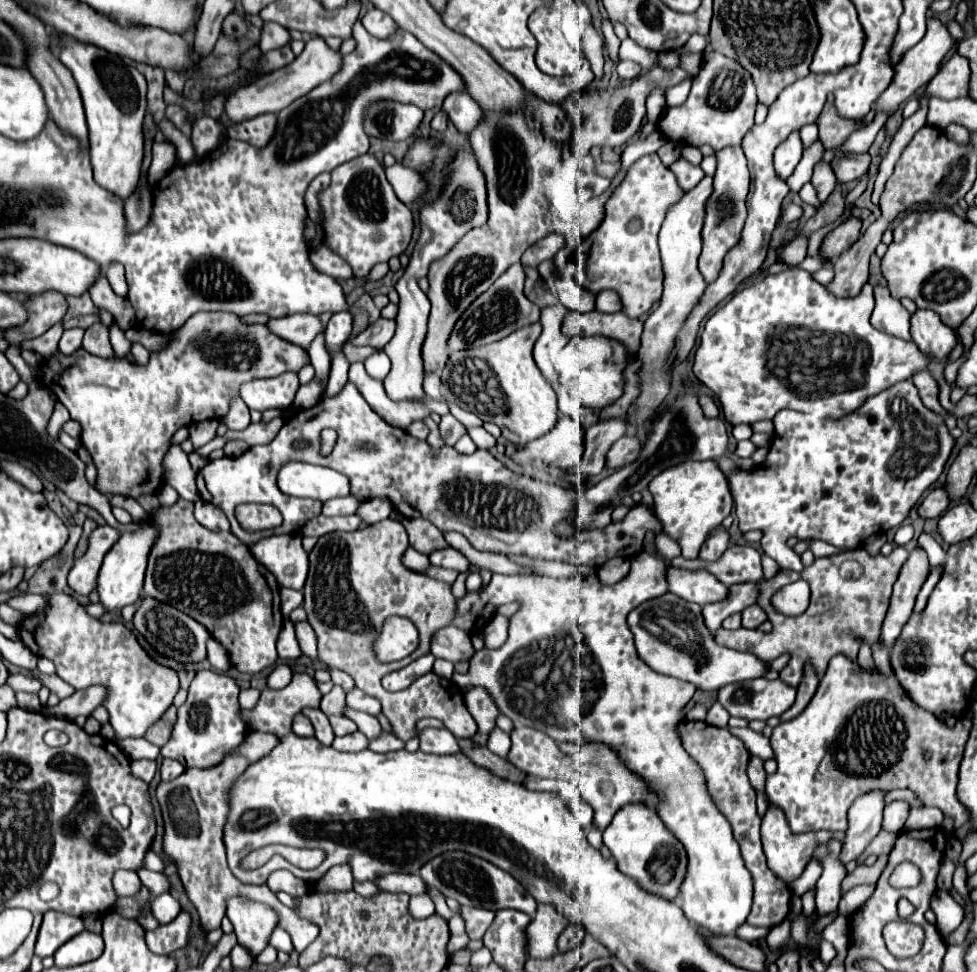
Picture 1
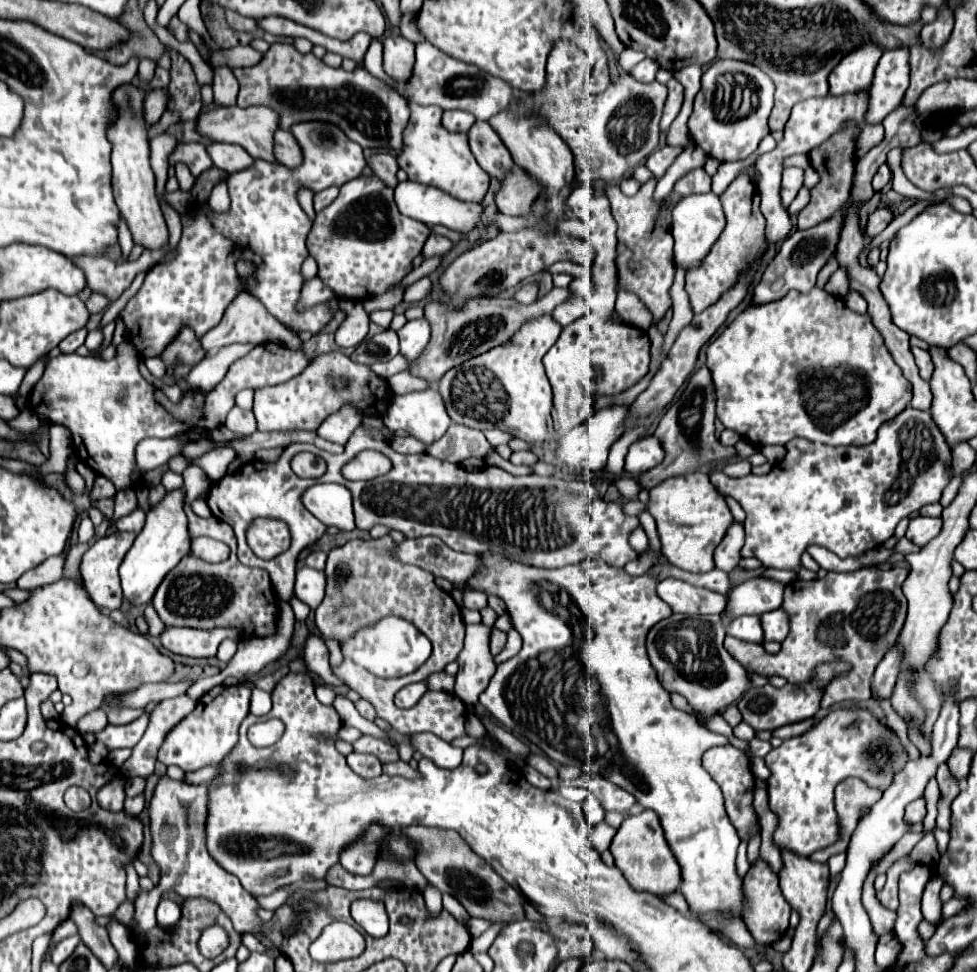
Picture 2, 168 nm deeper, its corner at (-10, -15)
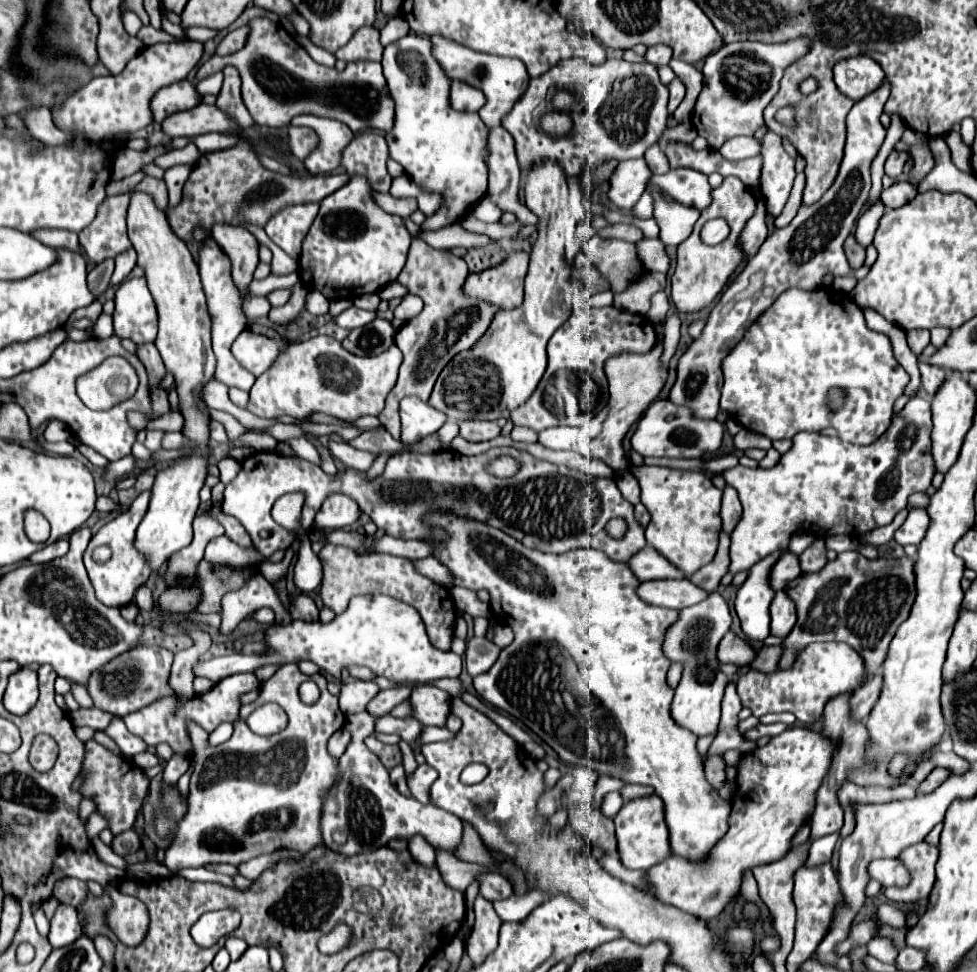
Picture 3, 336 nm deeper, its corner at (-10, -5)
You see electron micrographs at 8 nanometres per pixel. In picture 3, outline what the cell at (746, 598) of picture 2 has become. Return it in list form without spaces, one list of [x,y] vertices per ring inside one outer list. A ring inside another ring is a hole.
[[[785,551],[781,555],[781,559],[773,565],[771,569],[771,575],[769,575],[769,581],[771,581],[771,587],[775,591],[781,591],[785,589],[785,585],[789,581],[793,581],[795,577],[801,575],[801,567],[799,567],[799,557],[793,553],[793,551]]]

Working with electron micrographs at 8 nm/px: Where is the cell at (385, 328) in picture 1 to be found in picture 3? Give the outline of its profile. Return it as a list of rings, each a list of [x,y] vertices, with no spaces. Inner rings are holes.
[[[375,319],[365,327],[353,329],[341,345],[355,355],[379,355],[395,343],[393,337],[393,325],[387,319]]]

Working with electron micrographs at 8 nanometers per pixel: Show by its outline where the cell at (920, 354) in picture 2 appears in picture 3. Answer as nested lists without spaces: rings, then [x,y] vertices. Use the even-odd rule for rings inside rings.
[[[919,357],[919,369],[921,369],[921,389],[927,397],[933,397],[939,391],[939,387],[945,383],[947,373],[945,373],[945,369],[927,365],[921,357]]]

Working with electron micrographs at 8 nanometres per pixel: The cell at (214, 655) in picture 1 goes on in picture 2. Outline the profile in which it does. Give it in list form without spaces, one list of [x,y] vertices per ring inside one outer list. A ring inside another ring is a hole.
[[[227,639],[227,641],[223,641],[221,645],[219,645],[219,651],[217,651],[217,659],[221,661],[221,663],[227,663],[233,655],[235,655],[235,651],[237,651],[237,641],[233,641],[233,639]]]

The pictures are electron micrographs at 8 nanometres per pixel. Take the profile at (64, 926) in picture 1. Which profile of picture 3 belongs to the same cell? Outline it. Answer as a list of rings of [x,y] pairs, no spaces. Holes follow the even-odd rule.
[[[59,903],[49,923],[51,923],[49,943],[53,947],[71,945],[73,941],[77,941],[83,935],[81,925],[79,925],[79,917],[77,917],[77,909],[73,905]]]

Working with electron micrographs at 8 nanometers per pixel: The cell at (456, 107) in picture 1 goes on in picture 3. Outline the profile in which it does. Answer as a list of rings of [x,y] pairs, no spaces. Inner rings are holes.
[[[491,129],[489,133],[489,189],[487,197],[503,211],[513,213],[523,225],[537,225],[533,215],[523,203],[519,203],[519,179],[521,169],[515,155],[515,141],[503,129]]]

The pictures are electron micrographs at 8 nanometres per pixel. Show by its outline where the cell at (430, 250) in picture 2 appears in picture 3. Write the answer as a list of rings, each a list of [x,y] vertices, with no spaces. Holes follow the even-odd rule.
[[[405,35],[399,41],[391,43],[383,51],[383,73],[387,79],[389,93],[395,101],[395,125],[393,129],[385,135],[387,145],[389,145],[389,157],[397,163],[403,165],[405,173],[427,193],[437,193],[441,197],[441,207],[437,209],[435,215],[425,219],[421,225],[423,229],[435,231],[441,227],[447,227],[451,223],[457,223],[465,217],[465,213],[481,201],[487,193],[487,137],[489,137],[489,127],[481,121],[479,113],[471,111],[455,111],[449,105],[449,87],[451,79],[443,71],[441,65],[437,65],[437,59],[433,57],[433,45],[427,37],[419,35]]]

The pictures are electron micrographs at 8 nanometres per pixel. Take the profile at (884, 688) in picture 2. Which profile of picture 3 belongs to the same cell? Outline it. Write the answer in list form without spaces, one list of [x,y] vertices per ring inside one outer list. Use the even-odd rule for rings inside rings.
[[[875,675],[875,677],[873,677],[871,681],[867,681],[861,689],[857,689],[857,693],[851,695],[851,699],[849,699],[851,717],[853,717],[855,721],[865,719],[865,717],[871,713],[875,701],[877,701],[877,697],[879,697],[879,693],[881,693],[881,675]]]

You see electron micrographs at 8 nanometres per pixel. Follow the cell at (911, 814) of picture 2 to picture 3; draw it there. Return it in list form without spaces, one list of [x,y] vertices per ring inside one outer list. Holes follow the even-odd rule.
[[[937,767],[937,769],[933,769],[929,775],[927,775],[927,779],[919,785],[919,793],[931,793],[931,791],[935,791],[947,777],[951,775],[951,771],[949,769],[943,769],[943,767]]]

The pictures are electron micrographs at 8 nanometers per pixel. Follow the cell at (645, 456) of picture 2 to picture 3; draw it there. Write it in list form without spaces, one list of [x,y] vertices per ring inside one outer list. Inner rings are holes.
[[[669,399],[653,401],[637,423],[631,437],[631,447],[643,457],[683,457],[701,459],[707,453],[715,453],[721,447],[725,427],[717,419],[699,419],[689,407],[675,405]]]

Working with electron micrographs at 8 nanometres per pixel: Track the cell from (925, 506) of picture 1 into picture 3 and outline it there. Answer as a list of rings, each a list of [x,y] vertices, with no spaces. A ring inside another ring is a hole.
[[[913,509],[909,511],[905,523],[897,529],[893,539],[903,547],[919,545],[927,533],[927,527],[929,527],[929,515],[925,513],[925,509]]]

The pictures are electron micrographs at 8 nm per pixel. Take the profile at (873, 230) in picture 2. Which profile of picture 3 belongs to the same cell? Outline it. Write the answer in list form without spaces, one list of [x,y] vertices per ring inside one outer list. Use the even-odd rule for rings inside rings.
[[[897,181],[889,189],[883,189],[881,201],[885,203],[887,209],[897,209],[899,205],[905,205],[917,195],[917,187],[909,181]]]

